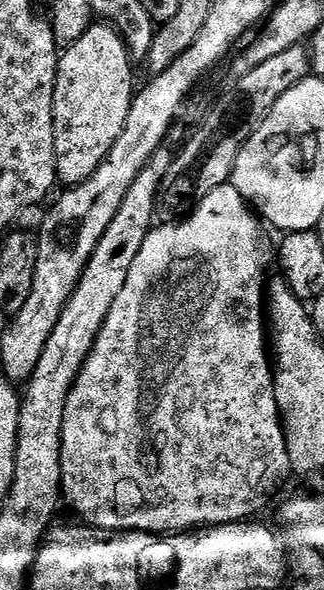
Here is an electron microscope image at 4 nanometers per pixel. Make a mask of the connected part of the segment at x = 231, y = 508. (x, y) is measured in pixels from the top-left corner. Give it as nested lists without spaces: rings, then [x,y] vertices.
[[[230,183],[217,186],[213,194],[209,194],[206,200],[200,202],[199,207],[186,217],[182,222],[163,222],[157,230],[152,231],[141,254],[137,254],[137,262],[129,269],[127,287],[121,290],[121,294],[113,302],[110,317],[103,323],[103,331],[95,342],[95,350],[89,354],[87,366],[81,370],[79,382],[73,386],[71,400],[65,402],[65,422],[63,423],[63,486],[61,489],[62,499],[84,520],[84,525],[92,524],[92,529],[102,530],[107,534],[122,534],[125,532],[154,532],[156,534],[178,534],[204,528],[215,528],[219,524],[238,524],[250,521],[267,504],[267,499],[283,484],[283,479],[289,476],[289,461],[287,459],[287,447],[283,426],[279,419],[279,408],[276,406],[276,398],[273,391],[273,364],[269,359],[269,348],[265,343],[265,281],[268,279],[267,267],[273,264],[273,244],[263,233],[264,225],[255,224],[257,216],[249,207],[247,201],[239,198],[238,192],[234,191]]]

